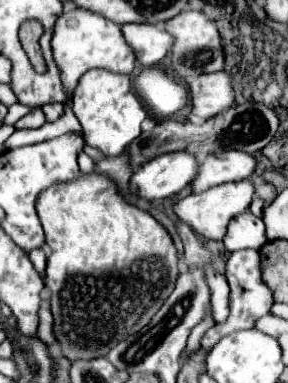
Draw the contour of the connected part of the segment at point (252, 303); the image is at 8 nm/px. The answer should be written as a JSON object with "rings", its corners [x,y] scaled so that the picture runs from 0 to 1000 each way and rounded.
{"rings":[[[826,653],[826,658],[806,658],[799,663],[799,679],[785,689],[785,726],[799,736],[799,825],[778,846],[750,846],[736,851],[694,903],[708,909],[736,909],[771,877],[792,877],[792,867],[813,867],[813,862],[854,862],[854,856],[875,856],[882,841],[931,820],[938,815],[938,799],[944,799],[944,762],[938,752],[910,736],[910,721],[903,721],[903,668],[896,668],[896,653]]]}

